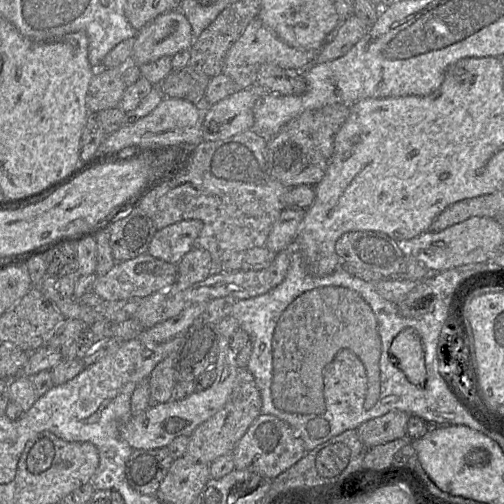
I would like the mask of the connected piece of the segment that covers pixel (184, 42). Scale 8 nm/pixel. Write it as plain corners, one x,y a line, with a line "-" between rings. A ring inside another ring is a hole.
179,9
161,14
138,31
130,63
140,67
163,56
172,57
179,51
190,50
193,41
191,25

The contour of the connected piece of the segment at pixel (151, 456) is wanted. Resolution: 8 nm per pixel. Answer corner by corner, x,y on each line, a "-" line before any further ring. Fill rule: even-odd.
168,447
133,449
126,462
126,479
139,493
155,495
174,461

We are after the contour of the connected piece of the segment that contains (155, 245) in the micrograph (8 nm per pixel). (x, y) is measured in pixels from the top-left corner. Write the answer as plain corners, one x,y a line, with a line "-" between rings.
183,220
158,230
150,243
148,254
177,265
193,249
202,228
200,220

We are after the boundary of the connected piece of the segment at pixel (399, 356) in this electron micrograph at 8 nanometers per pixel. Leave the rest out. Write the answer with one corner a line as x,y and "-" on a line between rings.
405,328
398,333
390,346
390,359
412,384
425,385
425,354
421,338
415,329

